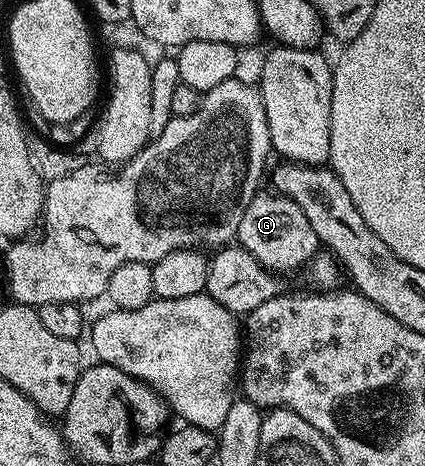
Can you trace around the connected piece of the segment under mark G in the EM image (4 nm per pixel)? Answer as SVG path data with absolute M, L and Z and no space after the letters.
M259 193L254 196L248 209L244 209L244 217L240 221L236 239L245 251L252 253L261 267L271 273L278 271L298 271L309 264L319 254L320 244L312 225L308 225L308 217L300 210L296 201L277 193Z

